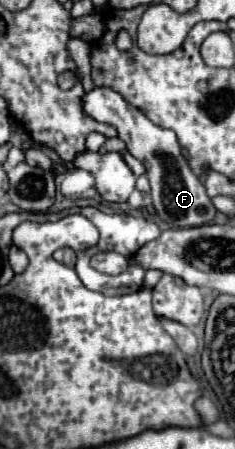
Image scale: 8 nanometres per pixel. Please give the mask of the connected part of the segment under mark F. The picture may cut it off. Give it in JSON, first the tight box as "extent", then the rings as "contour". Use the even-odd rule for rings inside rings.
{"extent":[81,86,217,228],"contour":[[[97,86],[91,92],[85,92],[81,102],[83,102],[83,112],[87,116],[91,116],[97,122],[113,126],[119,132],[119,138],[127,144],[127,150],[139,162],[143,162],[151,184],[153,208],[163,222],[167,222],[171,228],[193,228],[213,222],[217,210],[211,198],[207,196],[205,186],[193,174],[187,160],[183,158],[183,150],[179,148],[175,132],[155,126],[151,120],[147,120],[143,112],[139,112],[139,108],[127,104],[127,100],[123,100],[123,96],[119,96],[119,92],[111,88]]]}

